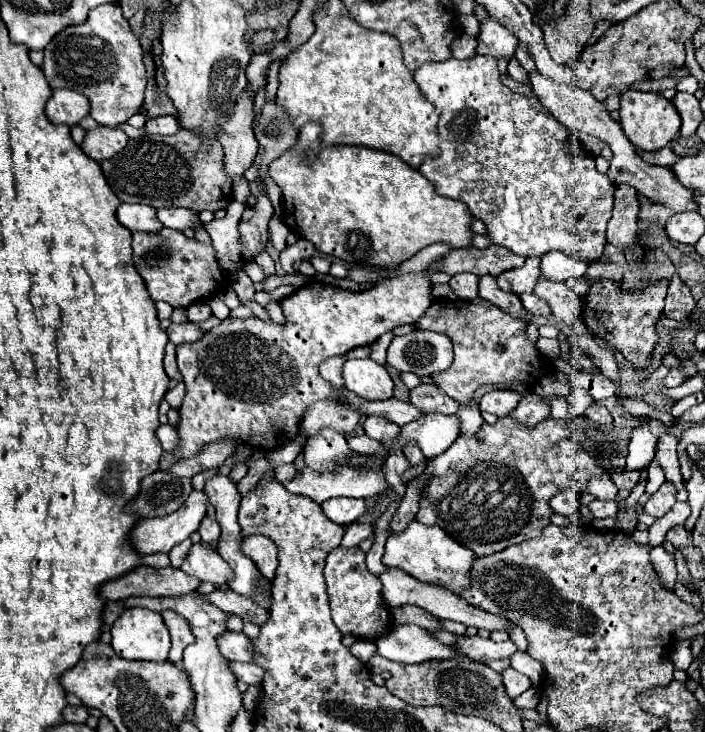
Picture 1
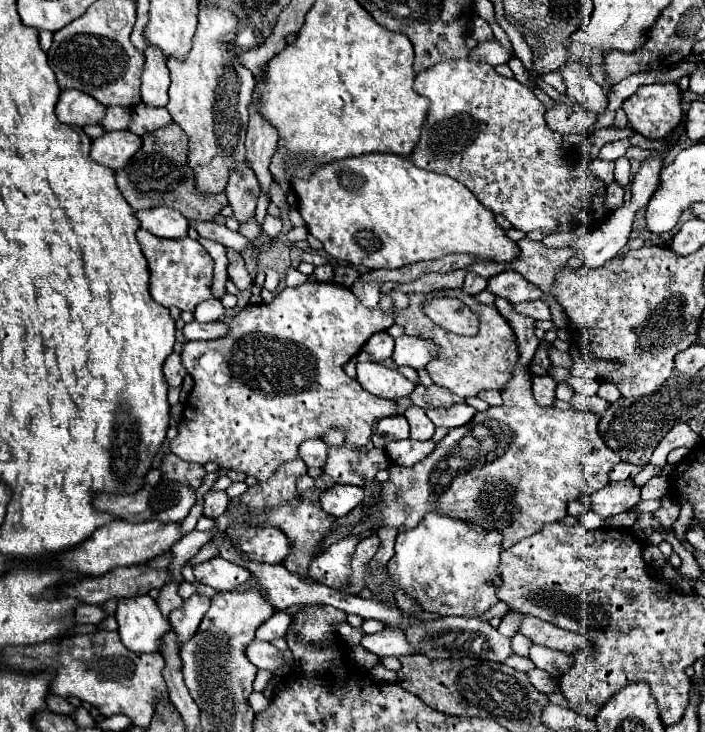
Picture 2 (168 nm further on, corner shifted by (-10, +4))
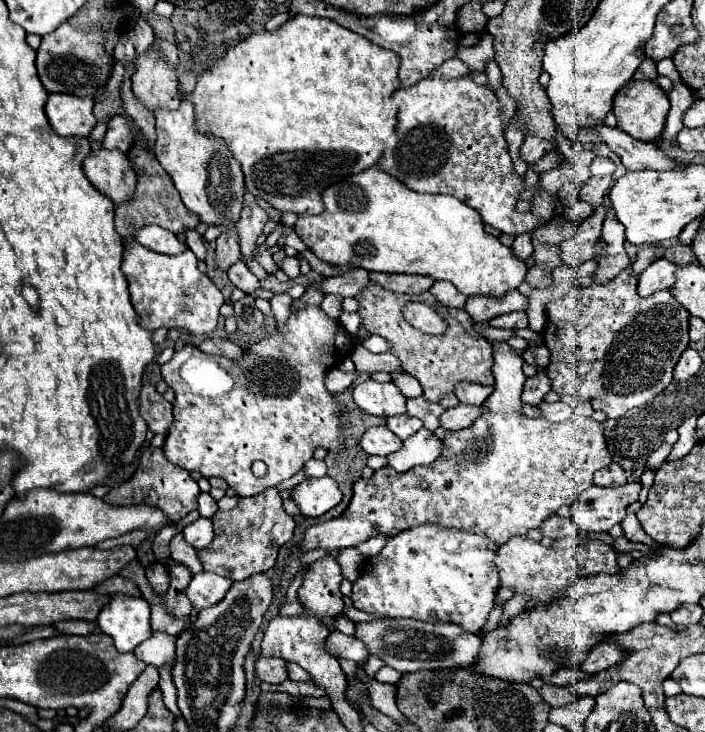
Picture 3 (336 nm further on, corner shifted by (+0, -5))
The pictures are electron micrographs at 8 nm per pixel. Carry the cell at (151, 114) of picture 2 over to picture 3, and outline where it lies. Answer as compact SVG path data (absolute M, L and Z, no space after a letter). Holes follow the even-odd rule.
M112 117L108 121L108 131L104 135L104 141L102 141L102 147L104 149L118 149L122 153L130 151L134 143L134 135L128 127L128 121L124 117Z

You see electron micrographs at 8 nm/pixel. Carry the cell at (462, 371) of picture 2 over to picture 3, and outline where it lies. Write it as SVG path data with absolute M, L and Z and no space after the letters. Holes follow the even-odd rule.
M374 281L354 297L358 301L358 315L362 317L360 327L368 333L380 335L388 339L390 353L400 359L400 365L406 373L416 377L424 389L424 397L428 401L440 401L446 393L454 391L454 383L458 381L470 381L480 385L494 385L492 377L492 345L474 331L472 321L468 319L468 313L464 309L448 309L440 305L428 291L420 295L402 295L392 293ZM418 301L424 305L432 305L434 311L448 323L448 329L444 335L426 335L418 329L414 329L402 315L402 309L406 303Z

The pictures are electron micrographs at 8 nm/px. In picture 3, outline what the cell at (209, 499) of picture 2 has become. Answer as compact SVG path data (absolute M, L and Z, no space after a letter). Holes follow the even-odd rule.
M200 493L198 495L198 511L200 511L202 517L212 517L218 511L218 505L210 497L210 493Z

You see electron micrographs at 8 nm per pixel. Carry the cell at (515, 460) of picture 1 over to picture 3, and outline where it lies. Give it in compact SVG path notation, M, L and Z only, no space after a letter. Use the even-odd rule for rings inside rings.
M494 343L492 373L496 385L494 393L486 401L488 411L482 413L472 423L472 427L448 433L448 437L444 439L444 453L434 463L412 467L406 473L396 473L390 467L382 467L374 471L370 479L358 479L352 485L354 493L346 511L336 519L310 525L298 545L300 551L338 551L344 547L356 547L372 539L374 535L396 535L404 529L412 529L424 523L436 523L442 529L480 533L490 537L498 545L504 545L510 537L526 535L530 529L538 527L562 505L572 505L572 501L576 501L582 491L592 487L594 471L608 467L612 461L602 425L590 417L582 421L550 423L546 419L530 419L520 415L520 393L526 375L522 373L522 359L506 343ZM448 439L454 439L456 445L450 445Z

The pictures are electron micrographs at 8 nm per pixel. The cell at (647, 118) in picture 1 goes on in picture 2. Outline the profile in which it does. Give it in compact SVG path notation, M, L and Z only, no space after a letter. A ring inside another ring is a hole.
M646 84L646 86L640 86L630 98L624 100L622 108L628 116L630 128L648 140L664 140L684 122L684 108L682 108L678 84Z

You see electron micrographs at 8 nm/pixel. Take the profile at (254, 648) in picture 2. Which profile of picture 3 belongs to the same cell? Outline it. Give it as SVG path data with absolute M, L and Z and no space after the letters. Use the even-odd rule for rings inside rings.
M260 657L256 661L256 675L266 683L282 683L288 679L286 661L278 657Z

